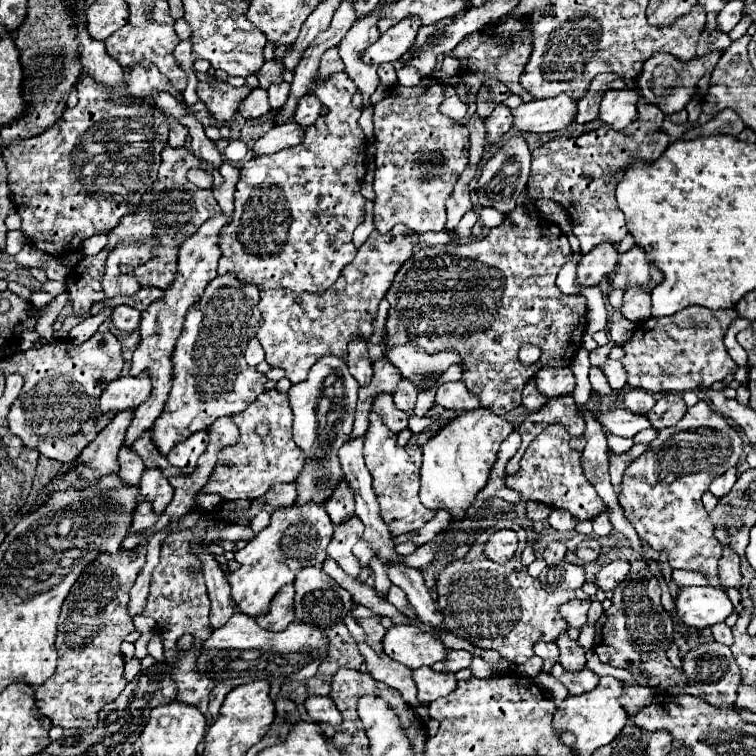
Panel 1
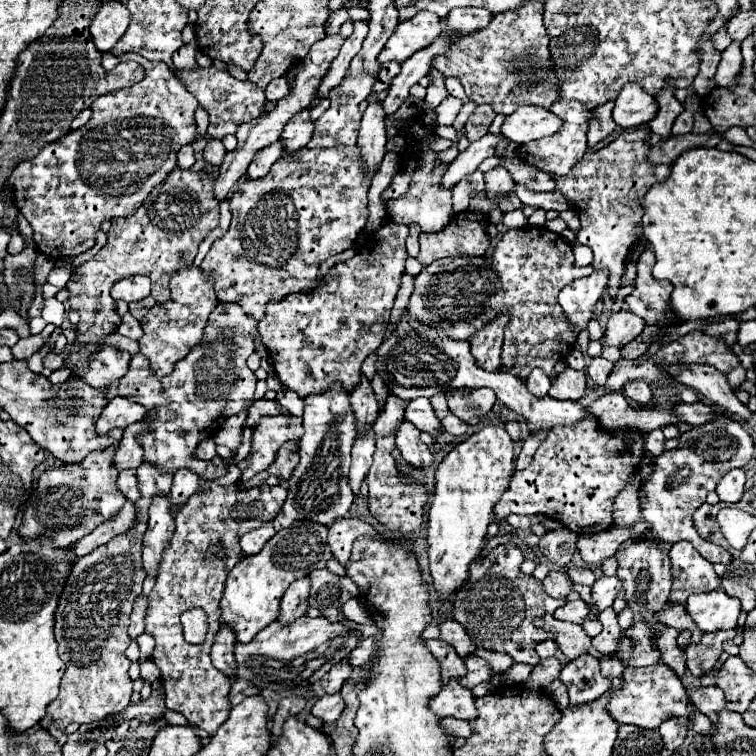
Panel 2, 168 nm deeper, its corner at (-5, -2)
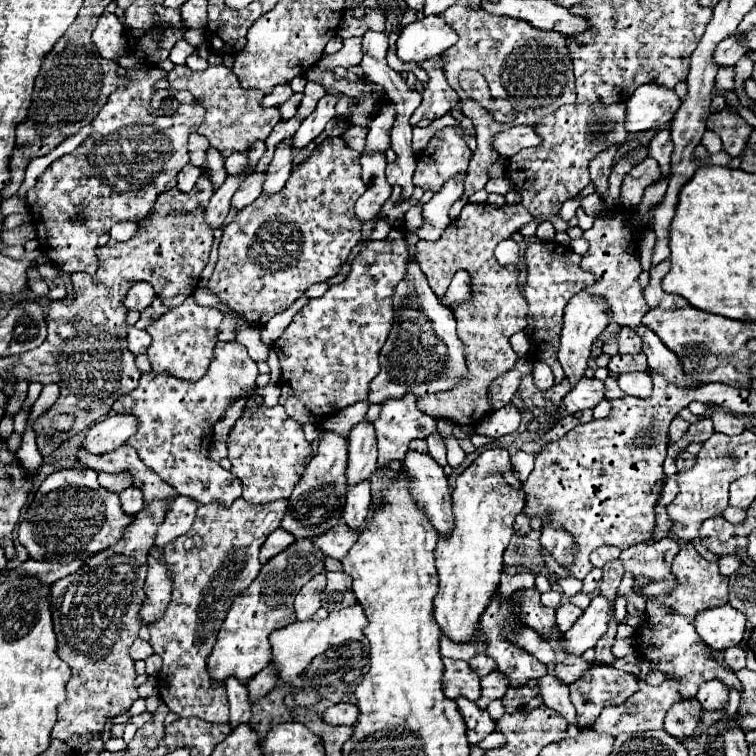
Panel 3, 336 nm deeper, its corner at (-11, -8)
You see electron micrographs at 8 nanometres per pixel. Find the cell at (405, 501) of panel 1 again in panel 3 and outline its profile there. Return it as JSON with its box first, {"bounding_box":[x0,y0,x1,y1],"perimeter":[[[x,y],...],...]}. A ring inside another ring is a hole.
{"bounding_box":[373,393,437,467],"perimeter":[[[407,393],[401,399],[385,399],[381,403],[381,413],[373,423],[373,427],[377,435],[377,447],[379,447],[379,467],[385,467],[391,459],[403,459],[411,439],[425,439],[427,435],[437,433],[437,421],[433,421],[431,417],[423,415],[417,409],[413,393]]]}

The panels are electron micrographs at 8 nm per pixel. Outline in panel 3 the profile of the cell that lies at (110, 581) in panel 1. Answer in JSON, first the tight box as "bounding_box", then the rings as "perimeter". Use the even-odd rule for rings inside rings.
{"bounding_box":[49,501,167,741],"perimeter":[[[153,501],[147,509],[135,515],[135,521],[127,527],[125,535],[117,545],[87,559],[83,563],[83,569],[51,585],[49,605],[51,605],[55,635],[59,641],[57,655],[71,667],[71,677],[67,681],[67,697],[57,709],[57,723],[51,733],[51,737],[55,739],[67,741],[71,735],[103,731],[107,717],[117,717],[119,713],[129,711],[135,699],[139,699],[139,693],[133,685],[137,673],[133,667],[133,659],[129,657],[129,647],[137,639],[141,629],[139,607],[145,599],[143,583],[147,577],[147,553],[153,547],[155,531],[163,523],[165,513],[167,513],[167,505],[163,505],[163,501]]]}

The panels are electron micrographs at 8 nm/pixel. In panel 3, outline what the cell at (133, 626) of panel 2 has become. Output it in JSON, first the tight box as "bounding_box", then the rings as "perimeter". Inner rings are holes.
{"bounding_box":[131,639,153,661],"perimeter":[[[137,639],[133,645],[131,645],[131,659],[133,661],[139,661],[139,659],[147,659],[147,657],[151,657],[153,655],[153,647],[147,643],[147,641],[143,641],[143,639]]]}

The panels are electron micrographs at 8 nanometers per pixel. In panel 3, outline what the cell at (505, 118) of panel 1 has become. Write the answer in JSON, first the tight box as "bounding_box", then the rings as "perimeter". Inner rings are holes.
{"bounding_box":[417,175,465,241],"perimeter":[[[463,175],[453,177],[451,181],[447,181],[447,185],[443,185],[439,193],[433,195],[429,203],[423,205],[423,225],[417,231],[419,239],[437,241],[443,235],[443,231],[451,223],[449,209],[463,193],[463,179],[465,179]]]}

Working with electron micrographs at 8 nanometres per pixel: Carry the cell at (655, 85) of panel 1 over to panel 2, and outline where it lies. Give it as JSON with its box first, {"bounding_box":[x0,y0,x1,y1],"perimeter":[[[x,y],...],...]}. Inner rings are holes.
{"bounding_box":[649,87,685,137],"perimeter":[[[665,87],[665,91],[659,91],[655,95],[655,101],[659,105],[657,109],[657,115],[653,121],[649,121],[649,129],[653,133],[659,133],[663,137],[669,137],[671,135],[671,125],[673,121],[685,111],[685,107],[677,101],[675,97],[675,87]]]}

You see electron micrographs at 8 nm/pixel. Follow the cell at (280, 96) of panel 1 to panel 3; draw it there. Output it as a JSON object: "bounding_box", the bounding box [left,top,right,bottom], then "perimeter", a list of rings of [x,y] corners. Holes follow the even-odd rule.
{"bounding_box":[261,85,293,107],"perimeter":[[[275,85],[273,91],[263,97],[261,105],[263,105],[263,107],[279,107],[279,105],[285,103],[291,95],[293,95],[293,91],[291,91],[289,85]]]}

